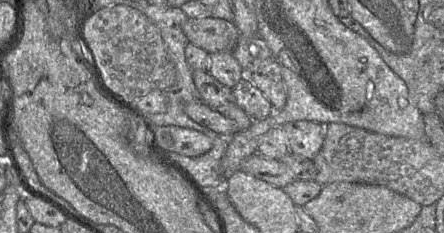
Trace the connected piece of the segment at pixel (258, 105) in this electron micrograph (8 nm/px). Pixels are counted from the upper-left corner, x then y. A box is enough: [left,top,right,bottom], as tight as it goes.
[232,75,274,120]

